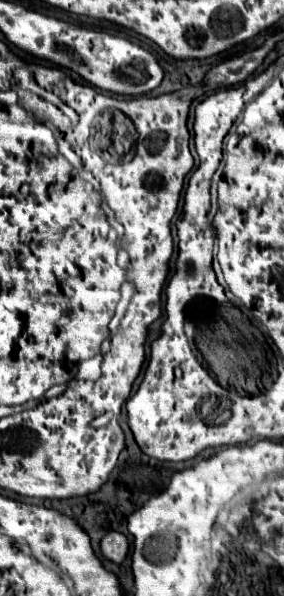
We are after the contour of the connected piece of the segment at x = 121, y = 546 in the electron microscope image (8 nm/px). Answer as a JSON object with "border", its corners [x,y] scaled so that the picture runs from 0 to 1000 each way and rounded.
{"border":[[[408,891],[366,898],[359,908],[352,908],[359,931],[394,945],[430,945],[451,931],[451,918],[458,918],[451,904],[430,894],[408,894]]]}

